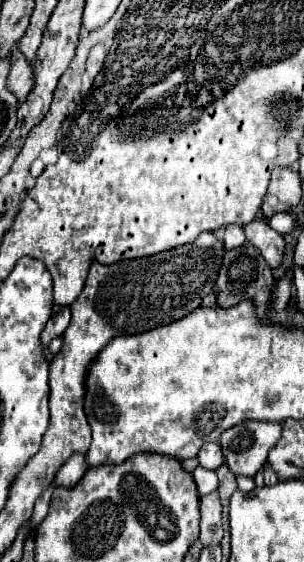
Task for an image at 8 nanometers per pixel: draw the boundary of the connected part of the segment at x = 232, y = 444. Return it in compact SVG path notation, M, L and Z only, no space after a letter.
M243 421L227 429L219 443L231 473L253 477L259 469L263 469L279 433L281 425L269 421Z

